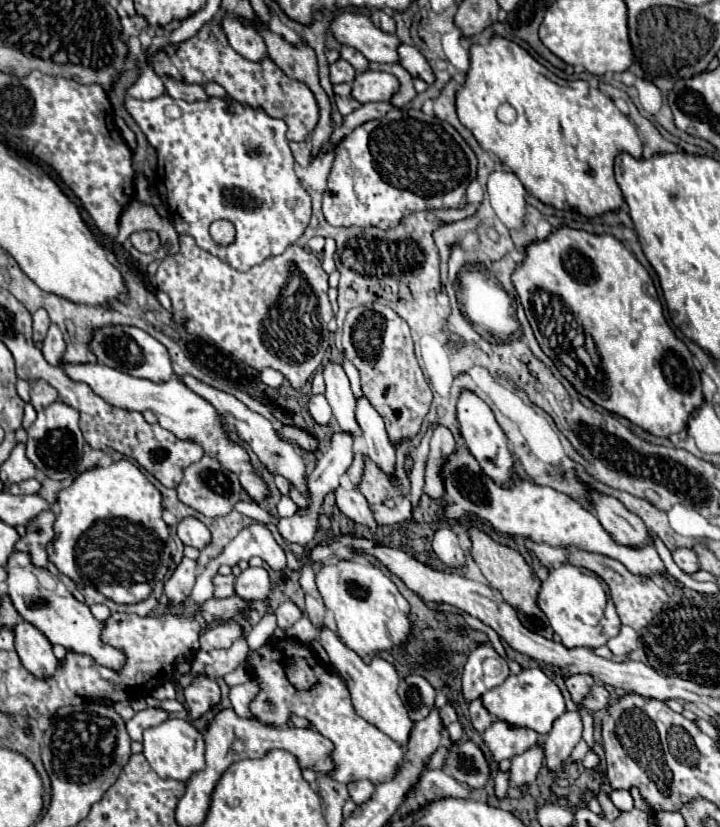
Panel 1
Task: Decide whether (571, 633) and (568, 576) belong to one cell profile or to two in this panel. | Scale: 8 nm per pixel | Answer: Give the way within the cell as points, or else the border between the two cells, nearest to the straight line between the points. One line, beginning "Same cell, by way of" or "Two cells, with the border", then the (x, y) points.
Same cell, by way of (556, 616), (557, 605)

